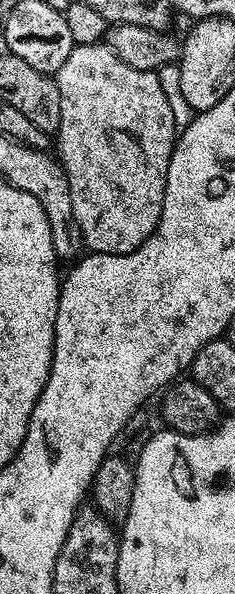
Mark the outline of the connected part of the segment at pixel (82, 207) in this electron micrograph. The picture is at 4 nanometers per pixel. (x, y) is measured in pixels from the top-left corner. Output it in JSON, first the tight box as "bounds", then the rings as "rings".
{"bounds":[54,43,178,255],"rings":[[[91,43],[90,45],[75,44],[67,54],[66,62],[58,65],[54,75],[59,85],[60,93],[60,125],[56,132],[56,138],[62,143],[80,143],[80,153],[68,153],[62,158],[62,166],[71,182],[71,207],[73,211],[73,222],[78,225],[80,233],[89,246],[88,249],[95,254],[103,255],[125,255],[142,246],[156,230],[157,223],[161,217],[161,209],[165,197],[165,179],[169,171],[170,157],[172,156],[175,142],[178,138],[178,130],[175,127],[174,115],[170,108],[167,93],[161,76],[154,71],[136,70],[126,65],[118,56],[104,43]]]}

